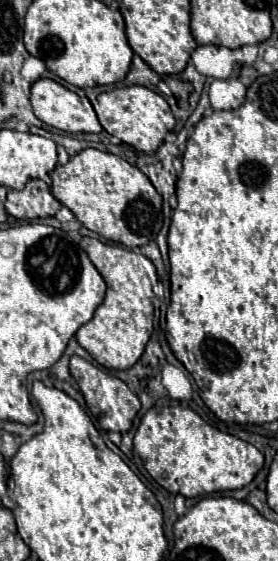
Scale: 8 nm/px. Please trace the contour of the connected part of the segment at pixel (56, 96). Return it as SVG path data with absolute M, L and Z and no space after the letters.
M40 78L32 84L30 96L34 114L48 126L54 126L62 132L102 132L96 112L86 104L76 92L64 88L62 84Z

